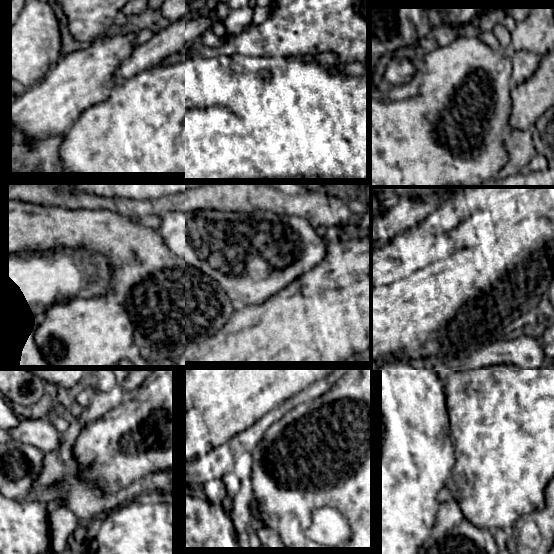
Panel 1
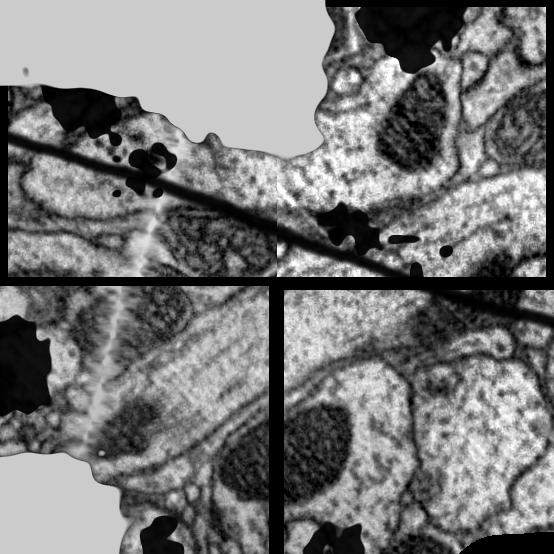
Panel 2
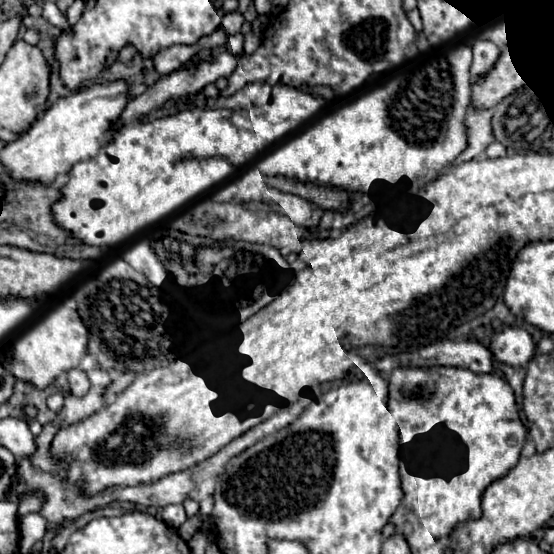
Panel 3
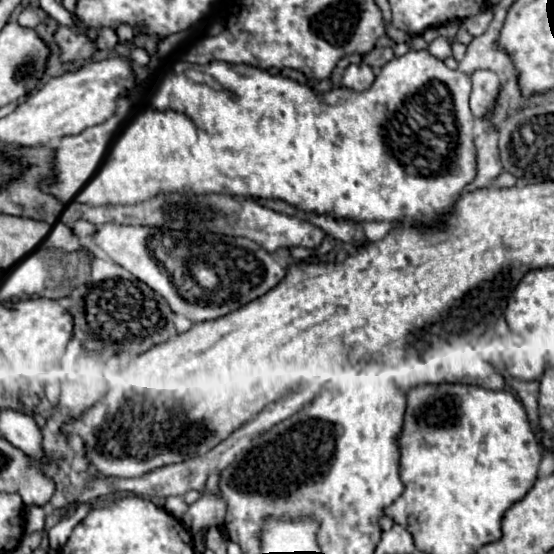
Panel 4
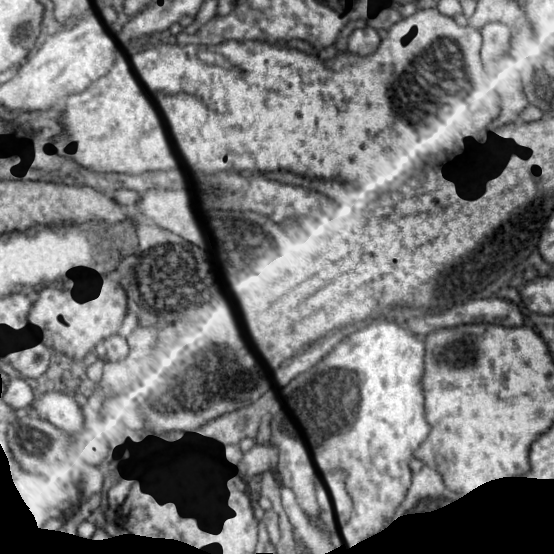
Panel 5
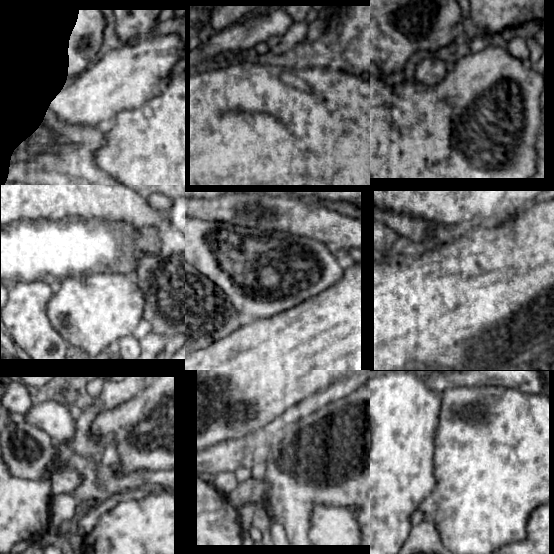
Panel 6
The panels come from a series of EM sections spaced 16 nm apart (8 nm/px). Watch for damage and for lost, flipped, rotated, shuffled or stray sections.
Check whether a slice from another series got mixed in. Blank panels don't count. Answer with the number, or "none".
none

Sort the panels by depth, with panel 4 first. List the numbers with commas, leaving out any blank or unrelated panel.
4, 5, 6, 3, 2, 1

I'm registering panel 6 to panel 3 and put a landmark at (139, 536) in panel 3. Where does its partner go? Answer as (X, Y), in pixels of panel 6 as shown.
(166, 519)

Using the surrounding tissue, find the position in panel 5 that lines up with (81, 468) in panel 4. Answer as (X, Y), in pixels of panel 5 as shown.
(136, 425)

